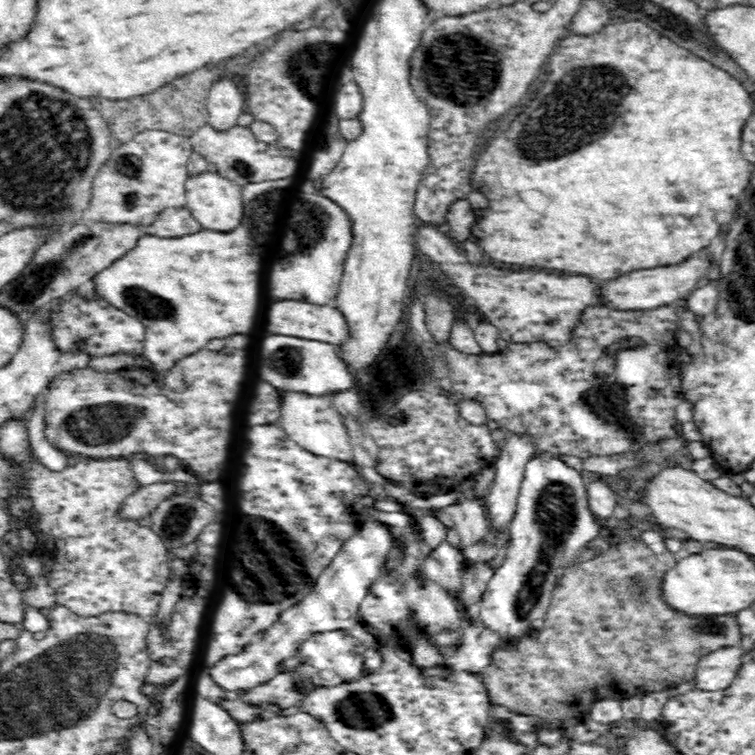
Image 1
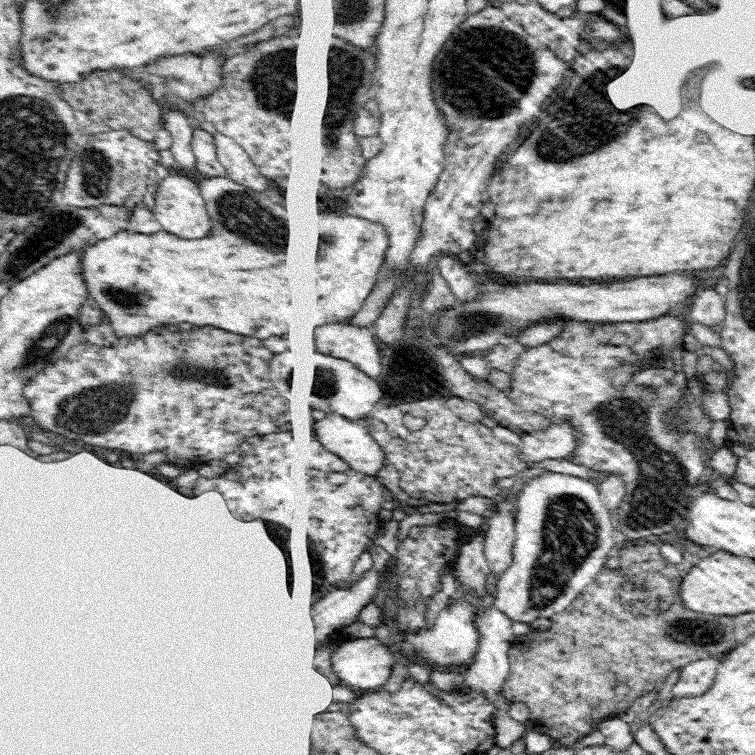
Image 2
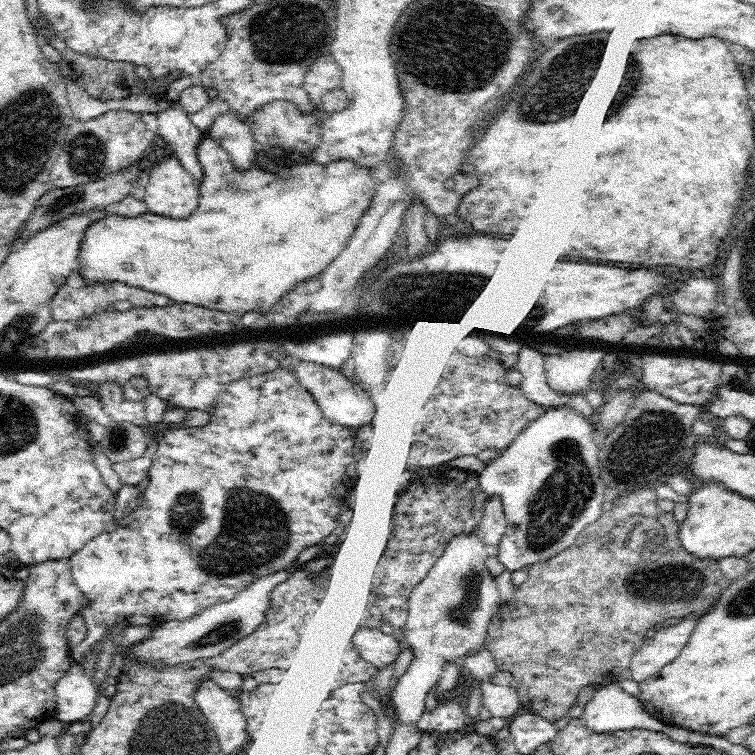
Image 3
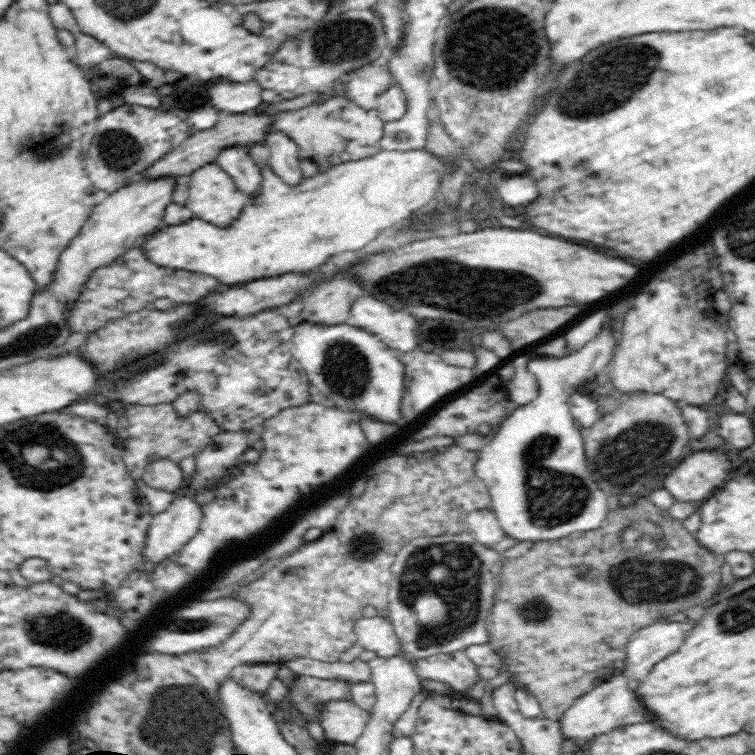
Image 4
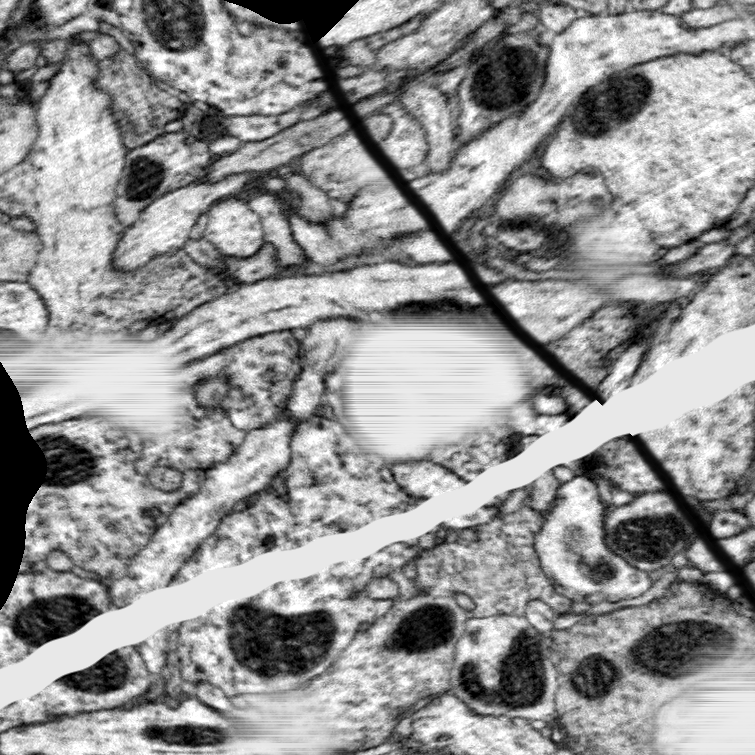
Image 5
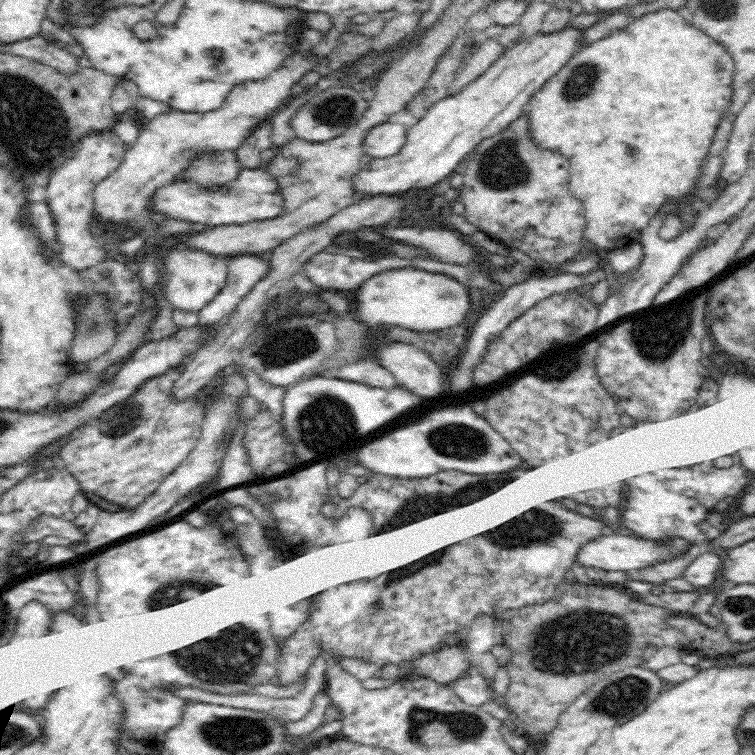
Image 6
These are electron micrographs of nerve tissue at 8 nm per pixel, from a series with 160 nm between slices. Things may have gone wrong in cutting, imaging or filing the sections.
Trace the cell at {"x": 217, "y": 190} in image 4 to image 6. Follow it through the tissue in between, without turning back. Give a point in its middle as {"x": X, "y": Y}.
{"x": 193, "y": 281}

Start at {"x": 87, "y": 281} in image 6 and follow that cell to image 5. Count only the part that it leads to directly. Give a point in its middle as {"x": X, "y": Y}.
{"x": 74, "y": 171}

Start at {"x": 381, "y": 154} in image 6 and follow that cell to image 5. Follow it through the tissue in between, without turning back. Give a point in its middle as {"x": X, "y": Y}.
{"x": 403, "y": 148}

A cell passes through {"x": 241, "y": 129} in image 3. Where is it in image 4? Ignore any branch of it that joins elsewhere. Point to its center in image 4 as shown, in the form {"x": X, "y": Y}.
{"x": 283, "y": 160}

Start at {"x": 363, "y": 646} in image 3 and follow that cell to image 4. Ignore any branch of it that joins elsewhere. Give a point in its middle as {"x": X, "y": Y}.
{"x": 379, "y": 634}

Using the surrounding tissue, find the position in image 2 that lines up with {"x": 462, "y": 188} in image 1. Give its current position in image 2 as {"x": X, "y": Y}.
{"x": 480, "y": 202}

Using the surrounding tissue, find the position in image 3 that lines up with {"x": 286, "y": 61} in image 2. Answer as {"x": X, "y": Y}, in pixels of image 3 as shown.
{"x": 282, "y": 10}

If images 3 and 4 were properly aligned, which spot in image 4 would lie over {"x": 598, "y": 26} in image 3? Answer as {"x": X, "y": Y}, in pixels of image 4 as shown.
{"x": 638, "y": 28}

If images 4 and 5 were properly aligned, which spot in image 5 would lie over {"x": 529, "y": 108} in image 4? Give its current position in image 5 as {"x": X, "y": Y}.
{"x": 544, "y": 138}

